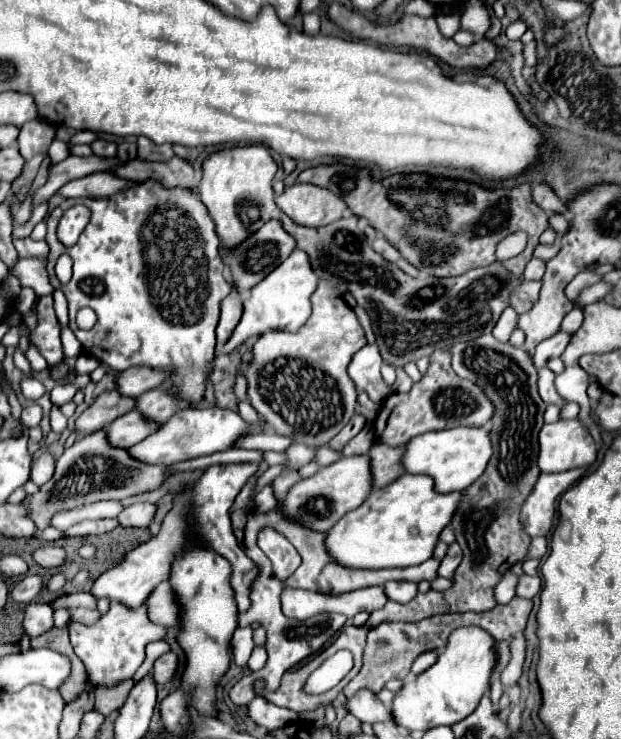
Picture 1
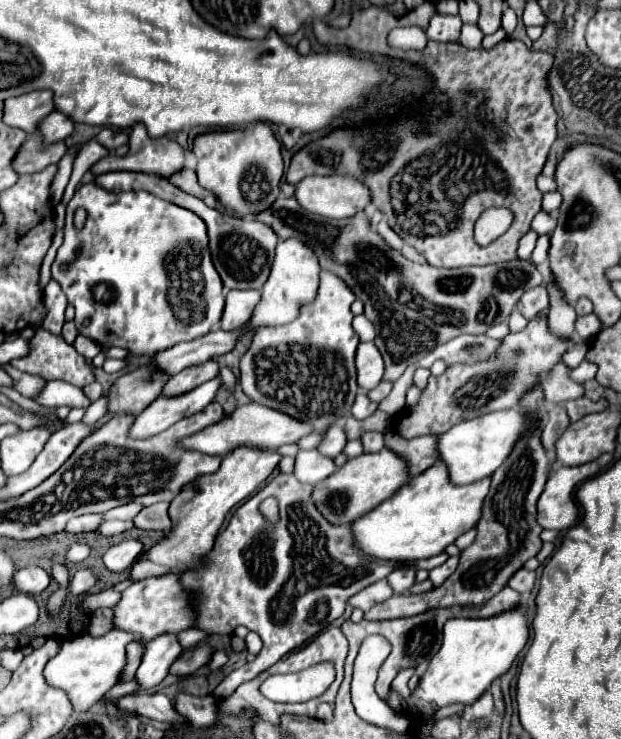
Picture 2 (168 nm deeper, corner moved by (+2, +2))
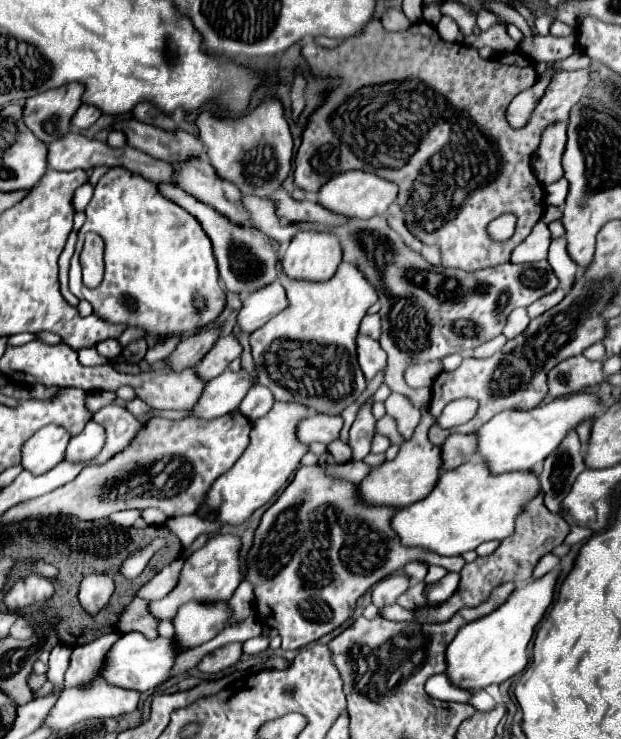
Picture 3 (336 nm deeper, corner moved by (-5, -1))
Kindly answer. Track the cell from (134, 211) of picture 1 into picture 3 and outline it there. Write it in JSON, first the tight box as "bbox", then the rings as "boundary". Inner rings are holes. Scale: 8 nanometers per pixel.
{"bbox":[68,168,226,336],"boundary":[[[110,168],[110,170],[100,178],[100,182],[96,184],[94,196],[92,196],[90,204],[86,206],[86,222],[84,222],[84,226],[82,226],[80,232],[78,232],[76,252],[74,252],[74,256],[72,256],[68,276],[70,276],[70,290],[72,290],[72,294],[74,294],[76,298],[80,298],[80,300],[88,300],[88,302],[92,304],[96,316],[100,316],[102,320],[108,320],[110,324],[128,324],[128,328],[142,328],[146,334],[156,334],[156,336],[200,332],[200,328],[212,326],[212,324],[218,320],[218,316],[224,312],[224,306],[226,306],[226,290],[222,288],[222,282],[220,282],[220,276],[218,276],[218,268],[216,268],[216,260],[214,260],[214,252],[212,252],[212,242],[208,240],[206,232],[200,228],[200,222],[198,222],[192,214],[184,212],[184,208],[180,208],[178,204],[166,200],[166,198],[158,192],[156,184],[152,184],[152,182],[148,182],[148,180],[144,180],[144,178],[140,178],[140,176],[132,174],[132,172],[128,172],[128,170],[124,170],[124,168]],[[86,232],[96,232],[98,236],[102,236],[102,240],[104,240],[104,244],[106,244],[106,250],[104,250],[104,280],[102,280],[102,284],[100,284],[98,288],[86,288],[86,286],[82,284],[82,278],[80,278],[80,262],[78,262],[78,256],[80,256],[80,250],[82,250],[82,242],[84,242],[84,234],[86,234]]]}

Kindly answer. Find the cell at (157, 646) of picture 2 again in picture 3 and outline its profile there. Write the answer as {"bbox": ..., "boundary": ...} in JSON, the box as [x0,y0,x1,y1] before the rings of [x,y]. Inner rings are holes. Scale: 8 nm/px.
{"bbox":[174,602,230,652],"boundary":[[[186,602],[174,616],[174,640],[180,652],[202,646],[222,632],[230,610],[226,604],[200,604]]]}

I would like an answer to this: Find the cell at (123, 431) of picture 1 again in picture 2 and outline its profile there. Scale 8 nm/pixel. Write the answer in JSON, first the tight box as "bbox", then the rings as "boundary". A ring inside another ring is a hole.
{"bbox":[131,377,221,439],"boundary":[[[215,377],[179,397],[167,397],[167,395],[157,397],[157,401],[153,401],[143,413],[137,415],[135,425],[131,429],[133,437],[137,437],[137,439],[153,437],[153,435],[169,429],[183,417],[201,413],[209,403],[215,401],[219,387],[221,387],[221,379]]]}

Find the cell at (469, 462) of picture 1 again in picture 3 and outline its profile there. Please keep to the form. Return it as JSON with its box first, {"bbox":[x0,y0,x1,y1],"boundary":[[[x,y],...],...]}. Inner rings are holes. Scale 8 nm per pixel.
{"bbox":[476,392,600,472],"boundary":[[[580,392],[566,398],[556,398],[548,404],[540,404],[532,410],[504,410],[488,420],[476,434],[476,460],[488,464],[490,472],[516,472],[516,470],[530,470],[536,468],[544,458],[558,448],[562,438],[568,430],[576,428],[582,420],[592,418],[600,412],[600,402],[596,396]]]}

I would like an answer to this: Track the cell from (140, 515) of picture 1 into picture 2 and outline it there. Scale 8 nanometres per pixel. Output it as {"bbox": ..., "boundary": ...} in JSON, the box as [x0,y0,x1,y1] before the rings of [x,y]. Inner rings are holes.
{"bbox":[134,503,171,531],"boundary":[[[157,503],[157,505],[145,507],[145,509],[134,518],[134,526],[139,529],[147,529],[147,525],[151,525],[149,529],[169,531],[169,529],[171,529],[171,517],[169,517],[167,509],[169,509],[169,505],[165,505],[165,503]]]}

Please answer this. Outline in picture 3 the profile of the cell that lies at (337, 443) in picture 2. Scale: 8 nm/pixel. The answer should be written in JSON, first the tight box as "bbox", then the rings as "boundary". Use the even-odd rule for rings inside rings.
{"bbox":[348,400,376,460],"boundary":[[[372,400],[360,406],[358,416],[348,432],[348,446],[352,450],[352,460],[362,460],[370,452],[370,442],[372,442],[374,424],[376,424],[376,420],[370,414],[370,408],[372,408]]]}

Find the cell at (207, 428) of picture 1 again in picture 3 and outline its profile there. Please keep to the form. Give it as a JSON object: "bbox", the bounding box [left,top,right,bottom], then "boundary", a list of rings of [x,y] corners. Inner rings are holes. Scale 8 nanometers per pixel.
{"bbox":[296,414,342,444],"boundary":[[[312,414],[306,416],[300,426],[296,428],[296,438],[302,444],[312,444],[312,442],[332,442],[338,438],[338,432],[342,428],[342,418],[340,416],[324,416],[324,414]]]}

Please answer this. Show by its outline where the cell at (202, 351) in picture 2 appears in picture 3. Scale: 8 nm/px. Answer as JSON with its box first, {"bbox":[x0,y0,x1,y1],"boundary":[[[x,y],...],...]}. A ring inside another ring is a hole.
{"bbox":[282,232,342,280],"boundary":[[[300,232],[290,240],[282,272],[292,280],[330,280],[342,262],[342,248],[330,232]]]}

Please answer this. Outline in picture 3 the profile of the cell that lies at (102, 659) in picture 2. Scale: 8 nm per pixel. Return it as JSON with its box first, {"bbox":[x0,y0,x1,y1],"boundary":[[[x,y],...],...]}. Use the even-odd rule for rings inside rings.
{"bbox":[104,632,178,692],"boundary":[[[128,632],[116,640],[116,644],[110,648],[110,652],[106,652],[108,668],[104,668],[104,680],[108,680],[108,684],[116,684],[126,690],[146,692],[166,680],[168,670],[172,668],[176,656],[178,656],[178,652],[174,648],[172,638],[146,640],[140,632]]]}

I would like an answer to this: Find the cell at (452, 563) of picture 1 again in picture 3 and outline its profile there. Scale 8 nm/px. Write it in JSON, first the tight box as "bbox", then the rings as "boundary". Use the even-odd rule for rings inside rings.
{"bbox":[426,572,460,604],"boundary":[[[448,572],[442,580],[430,584],[430,588],[426,588],[426,598],[428,598],[426,602],[440,604],[440,602],[448,600],[454,594],[454,590],[458,588],[458,580],[460,580],[458,572]]]}

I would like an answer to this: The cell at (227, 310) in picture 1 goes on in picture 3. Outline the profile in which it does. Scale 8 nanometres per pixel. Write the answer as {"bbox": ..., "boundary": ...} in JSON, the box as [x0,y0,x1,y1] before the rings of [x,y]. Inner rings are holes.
{"bbox":[236,282,286,334],"boundary":[[[280,282],[260,288],[242,300],[242,308],[236,318],[238,328],[246,334],[252,334],[254,330],[262,328],[272,316],[282,312],[286,304],[286,292]]]}

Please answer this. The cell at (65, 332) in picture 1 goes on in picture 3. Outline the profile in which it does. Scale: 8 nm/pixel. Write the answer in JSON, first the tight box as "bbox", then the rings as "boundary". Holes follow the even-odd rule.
{"bbox":[96,340,122,360],"boundary":[[[102,340],[102,342],[96,344],[96,350],[98,350],[100,356],[104,356],[108,360],[116,358],[118,354],[122,354],[122,348],[120,348],[120,344],[116,340]]]}

